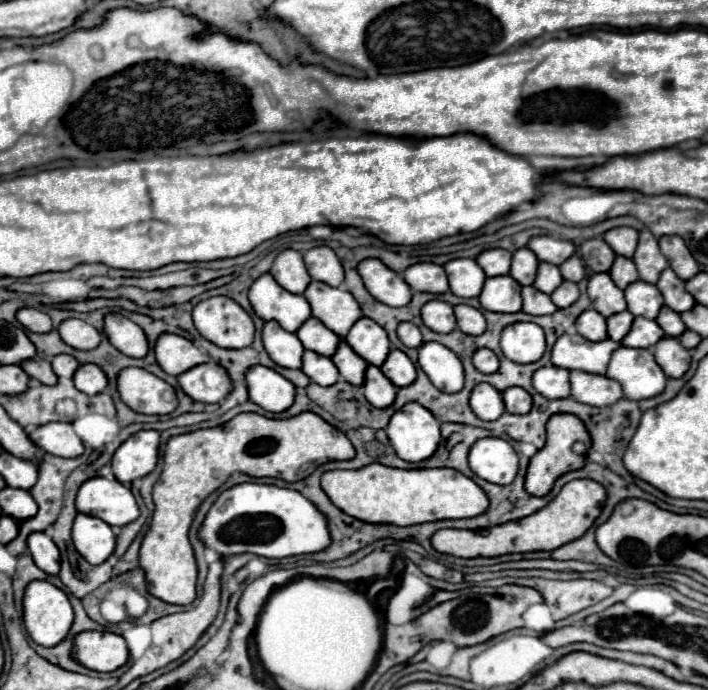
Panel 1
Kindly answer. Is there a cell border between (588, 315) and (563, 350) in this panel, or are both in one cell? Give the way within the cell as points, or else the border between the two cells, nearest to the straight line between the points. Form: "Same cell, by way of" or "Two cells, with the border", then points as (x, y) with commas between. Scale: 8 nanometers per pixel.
Two cells, with the border (574, 332), (580, 334), (583, 338), (586, 338), (591, 342), (602, 342), (608, 339)

